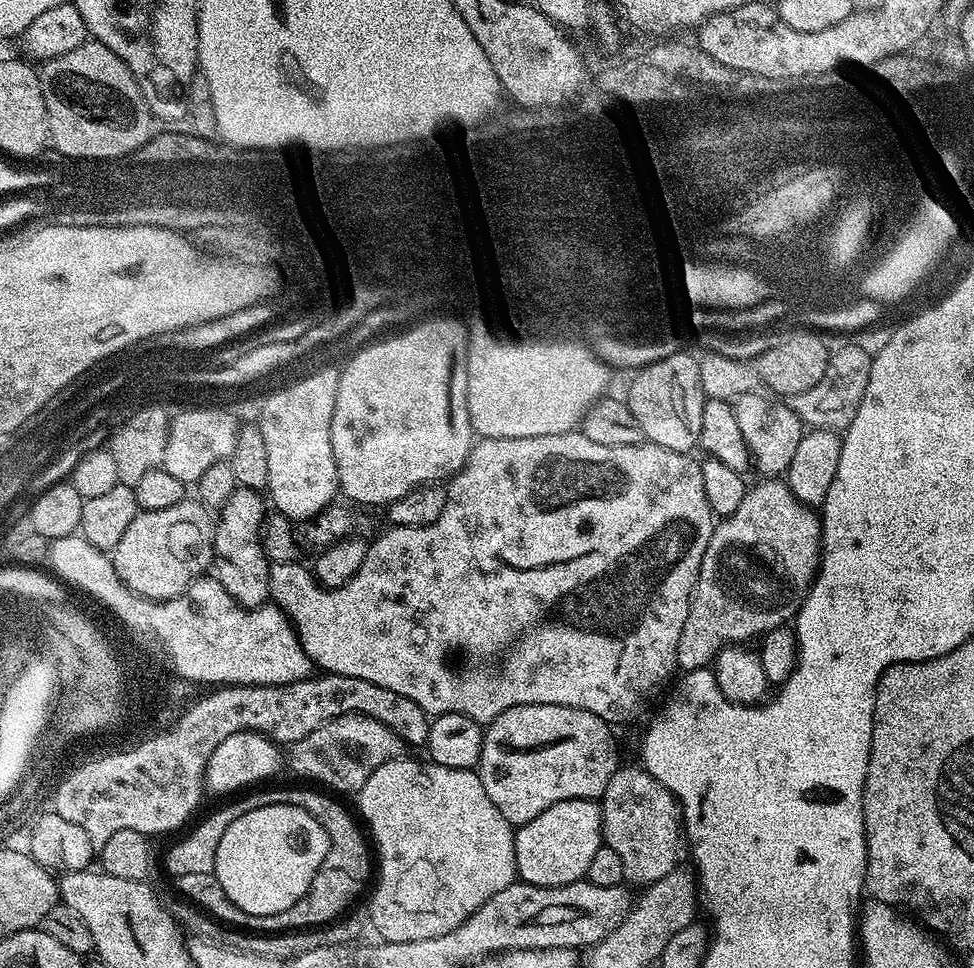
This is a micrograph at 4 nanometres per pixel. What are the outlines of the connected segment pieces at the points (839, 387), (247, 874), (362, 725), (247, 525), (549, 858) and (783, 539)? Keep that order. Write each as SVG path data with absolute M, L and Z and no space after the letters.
M848 344L831 353L833 365L845 368L851 378L837 378L834 372L827 372L810 390L802 390L802 394L791 397L790 407L798 414L800 421L809 429L828 428L837 434L843 433L854 422L854 414L858 414L858 406L866 394L866 382L870 376L873 353L859 348L856 344Z
M293 804L258 806L258 810L250 810L242 814L242 818L230 822L230 830L222 834L222 842L218 842L216 851L215 874L234 906L246 910L251 916L273 916L290 910L294 902L307 894L331 848L326 830L306 810Z
M348 713L345 716L334 716L318 730L310 730L306 738L291 745L286 756L286 764L300 776L308 780L317 780L325 789L336 792L359 793L361 786L370 778L370 774L391 760L399 760L405 755L406 745L399 736L387 726L370 719L368 716Z
M243 487L238 488L220 509L222 517L219 520L217 518L213 531L214 575L227 594L234 598L236 604L247 609L258 608L267 603L269 599L270 566L266 555L264 555L263 543L260 541L263 522L266 518L264 504L266 508L265 499L257 491Z
M567 800L542 810L538 818L519 825L516 838L516 874L521 881L540 887L562 887L583 881L590 861L602 846L601 805L595 800Z
M766 478L759 482L754 488L749 487L738 508L712 529L691 594L686 623L678 636L676 664L681 671L693 672L707 667L720 648L746 642L748 638L762 636L789 623L816 579L821 553L819 515L813 509L811 511L809 505L794 498L785 481Z

